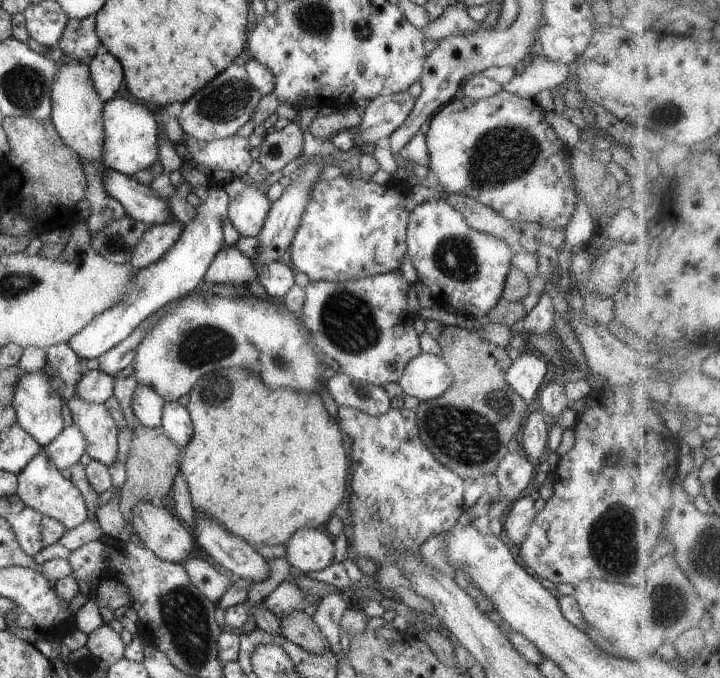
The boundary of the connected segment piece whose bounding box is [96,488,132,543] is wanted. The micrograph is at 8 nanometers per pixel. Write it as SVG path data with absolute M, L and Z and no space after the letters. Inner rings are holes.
M113 488L112 498L97 510L96 518L102 533L114 540L129 543L132 532L119 513L120 489Z

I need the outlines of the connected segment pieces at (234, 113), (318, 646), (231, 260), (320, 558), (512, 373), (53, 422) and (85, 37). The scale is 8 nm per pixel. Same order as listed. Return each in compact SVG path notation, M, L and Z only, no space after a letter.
M232 64L182 104L178 124L186 135L198 141L226 139L251 119L261 98L262 94L250 84L245 67Z
M292 610L290 614L280 618L280 632L286 640L300 646L306 652L324 654L330 649L312 617L301 611Z
M230 246L230 248L220 250L203 280L212 284L230 282L230 284L240 286L240 284L248 285L248 282L257 280L257 274L253 260L250 260L238 248Z
M302 528L286 542L287 554L285 558L290 566L301 570L304 576L307 572L320 572L337 561L334 553L334 543L330 536L320 532L320 530Z
M534 351L522 353L505 374L506 382L527 404L537 398L544 376L548 372L546 362Z
M42 370L38 373L23 373L16 378L14 384L14 400L12 406L16 414L17 424L40 444L40 447L48 446L65 428L63 418L64 400L58 394L58 390L52 386L50 376Z
M88 16L84 20L69 19L56 46L62 50L64 55L78 62L88 62L102 50L95 27L94 16Z

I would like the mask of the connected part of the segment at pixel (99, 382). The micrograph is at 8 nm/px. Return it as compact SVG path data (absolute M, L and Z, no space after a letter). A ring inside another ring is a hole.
M92 370L82 375L76 384L76 395L86 402L106 403L113 396L115 380L102 370Z

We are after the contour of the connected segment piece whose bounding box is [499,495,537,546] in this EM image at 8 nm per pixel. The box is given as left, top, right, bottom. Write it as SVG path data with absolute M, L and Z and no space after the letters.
M520 496L514 500L509 509L510 512L503 523L500 523L499 529L506 532L506 536L512 544L519 546L524 542L536 517L535 501L532 497Z

